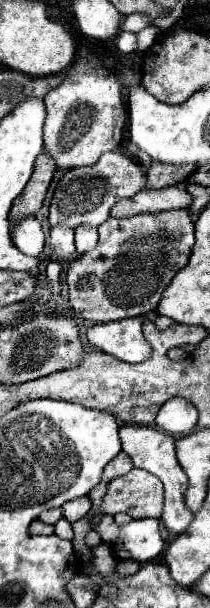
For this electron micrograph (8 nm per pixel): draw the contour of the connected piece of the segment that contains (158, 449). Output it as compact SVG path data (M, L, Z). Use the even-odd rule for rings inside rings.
M123 426L123 428L119 428L119 436L123 442L123 452L129 454L135 468L143 468L143 470L155 474L163 482L163 486L165 486L165 508L163 508L161 522L167 530L173 530L173 534L181 534L191 524L193 514L189 512L189 508L183 502L185 490L187 490L187 474L183 472L183 468L177 462L175 438L161 432L161 430L155 430L151 426Z

